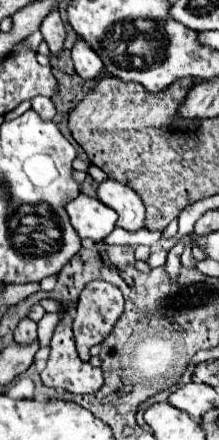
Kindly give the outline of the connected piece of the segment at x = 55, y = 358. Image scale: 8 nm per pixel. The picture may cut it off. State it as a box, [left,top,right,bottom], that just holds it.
[40,313,104,395]

